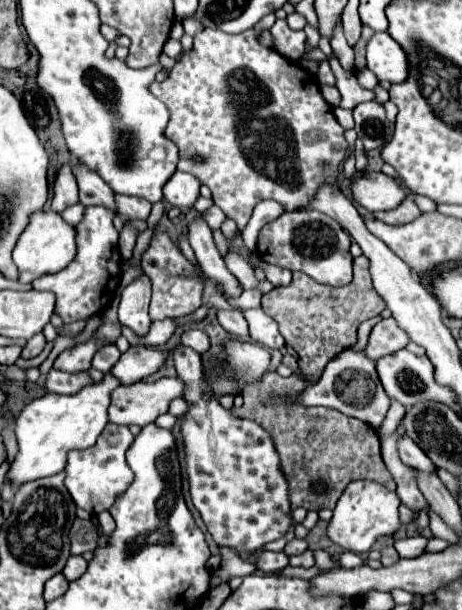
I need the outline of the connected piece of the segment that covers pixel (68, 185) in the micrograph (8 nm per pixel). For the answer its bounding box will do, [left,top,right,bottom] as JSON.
[52,164,78,214]

